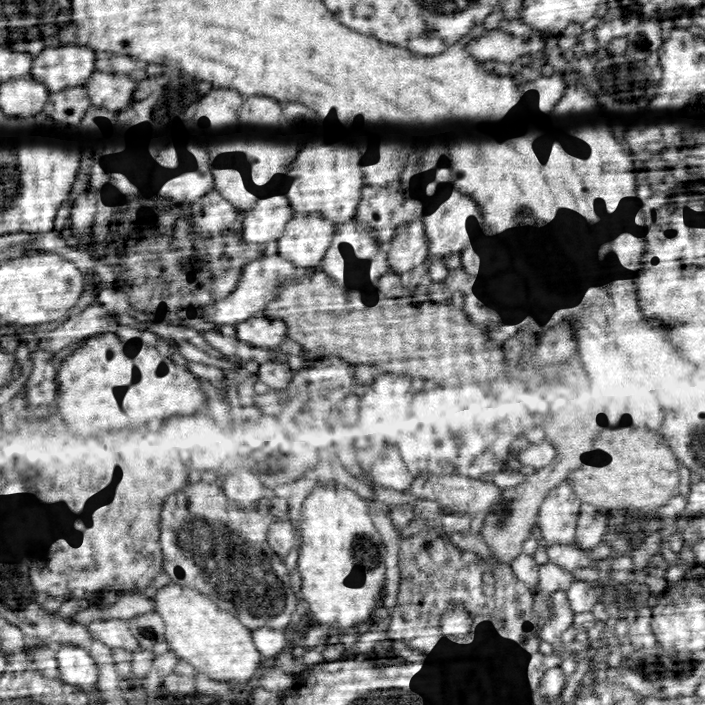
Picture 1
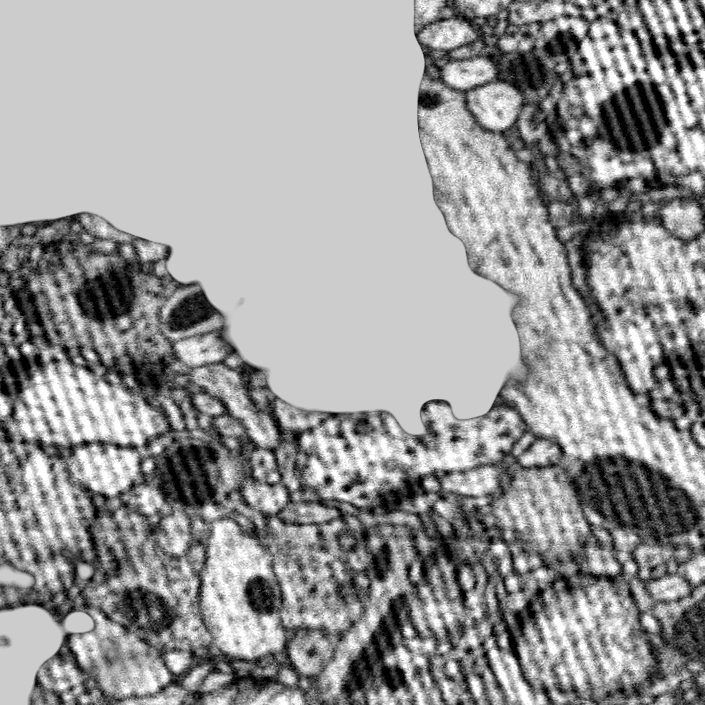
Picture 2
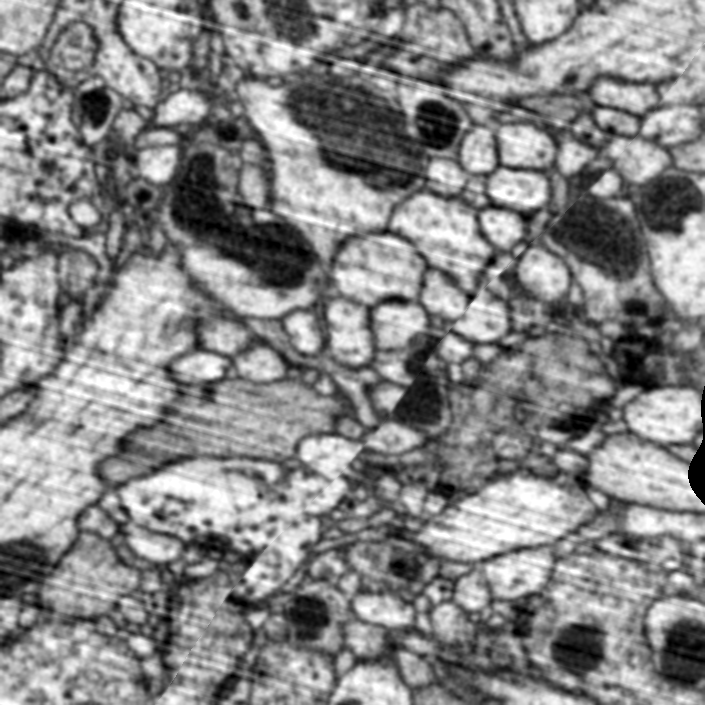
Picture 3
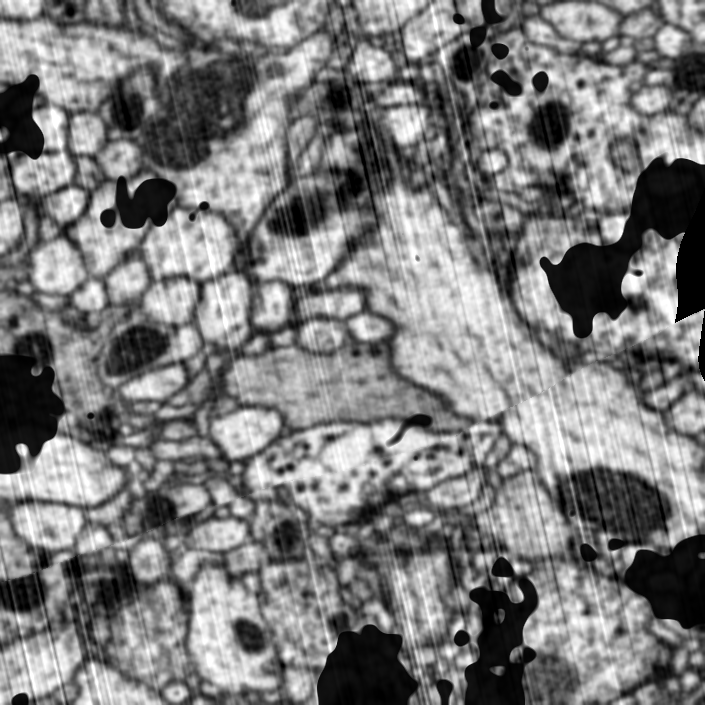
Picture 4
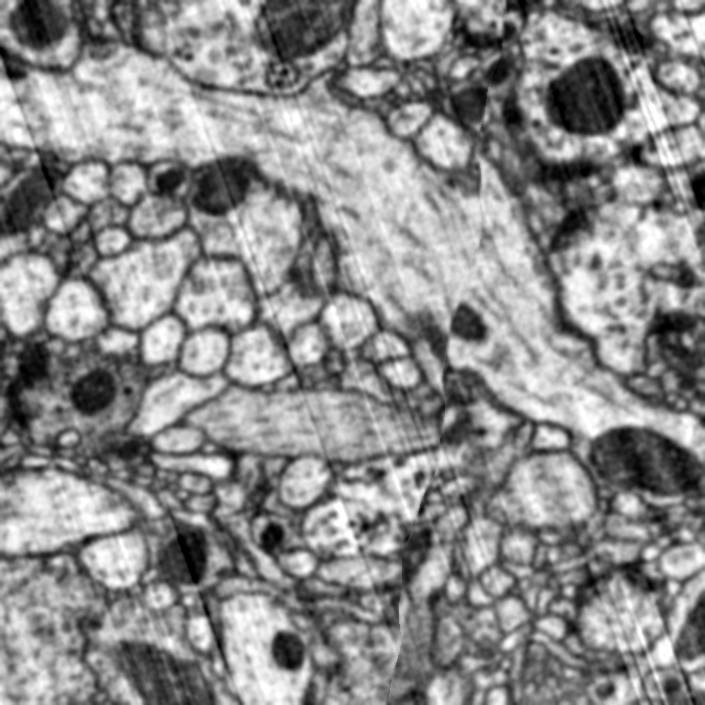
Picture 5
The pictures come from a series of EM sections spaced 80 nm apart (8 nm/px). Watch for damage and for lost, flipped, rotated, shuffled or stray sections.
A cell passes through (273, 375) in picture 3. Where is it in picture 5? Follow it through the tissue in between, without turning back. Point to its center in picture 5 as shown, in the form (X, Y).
(402, 373)

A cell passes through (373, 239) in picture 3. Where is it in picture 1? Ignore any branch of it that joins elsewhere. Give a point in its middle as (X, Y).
(327, 176)

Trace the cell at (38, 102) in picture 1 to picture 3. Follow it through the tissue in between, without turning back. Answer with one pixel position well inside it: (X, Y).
(637, 160)

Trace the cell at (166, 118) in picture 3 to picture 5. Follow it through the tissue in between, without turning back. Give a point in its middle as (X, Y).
(365, 83)

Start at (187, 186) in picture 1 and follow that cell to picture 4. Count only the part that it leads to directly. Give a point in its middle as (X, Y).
(57, 267)

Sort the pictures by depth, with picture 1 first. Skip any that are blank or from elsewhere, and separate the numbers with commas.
1, 5, 2, 4, 3

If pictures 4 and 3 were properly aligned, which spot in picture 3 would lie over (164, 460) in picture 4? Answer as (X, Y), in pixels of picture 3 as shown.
(398, 519)

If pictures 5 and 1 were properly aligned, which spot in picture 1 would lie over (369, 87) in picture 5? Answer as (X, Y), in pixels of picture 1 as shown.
(512, 53)

